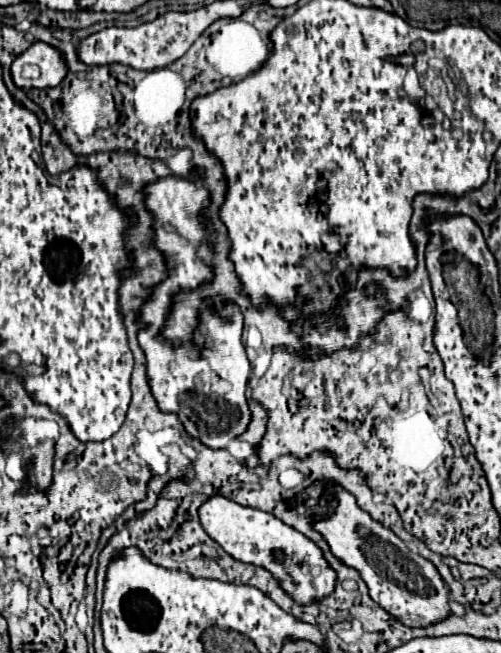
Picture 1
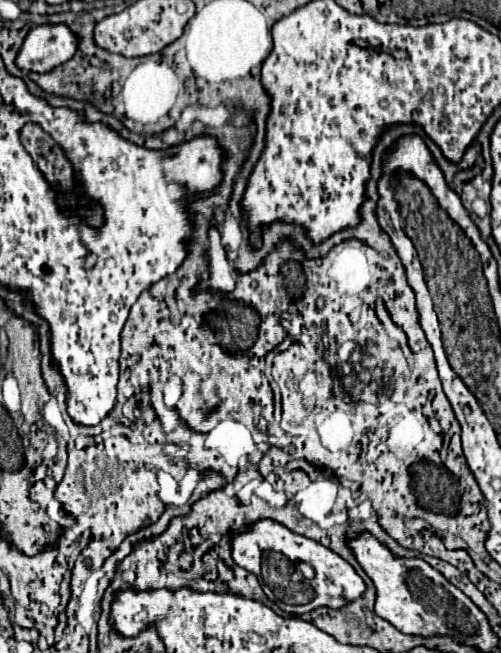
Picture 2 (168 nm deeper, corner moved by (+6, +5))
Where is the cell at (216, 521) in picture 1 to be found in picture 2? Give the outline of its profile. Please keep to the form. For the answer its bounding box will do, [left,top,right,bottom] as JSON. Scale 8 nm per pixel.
[231,519,365,615]

